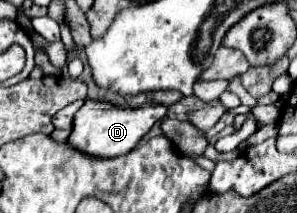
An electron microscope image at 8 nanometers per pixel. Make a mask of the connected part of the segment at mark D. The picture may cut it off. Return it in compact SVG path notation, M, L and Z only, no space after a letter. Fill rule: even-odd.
M85 99L83 107L75 115L69 143L93 157L119 157L129 153L139 143L139 139L147 135L153 123L157 123L167 115L167 107L151 103L151 105L141 105L137 109L131 109L131 107L117 109L109 101L99 101L99 107L95 107L95 113L99 113L101 117L93 117L93 99Z

